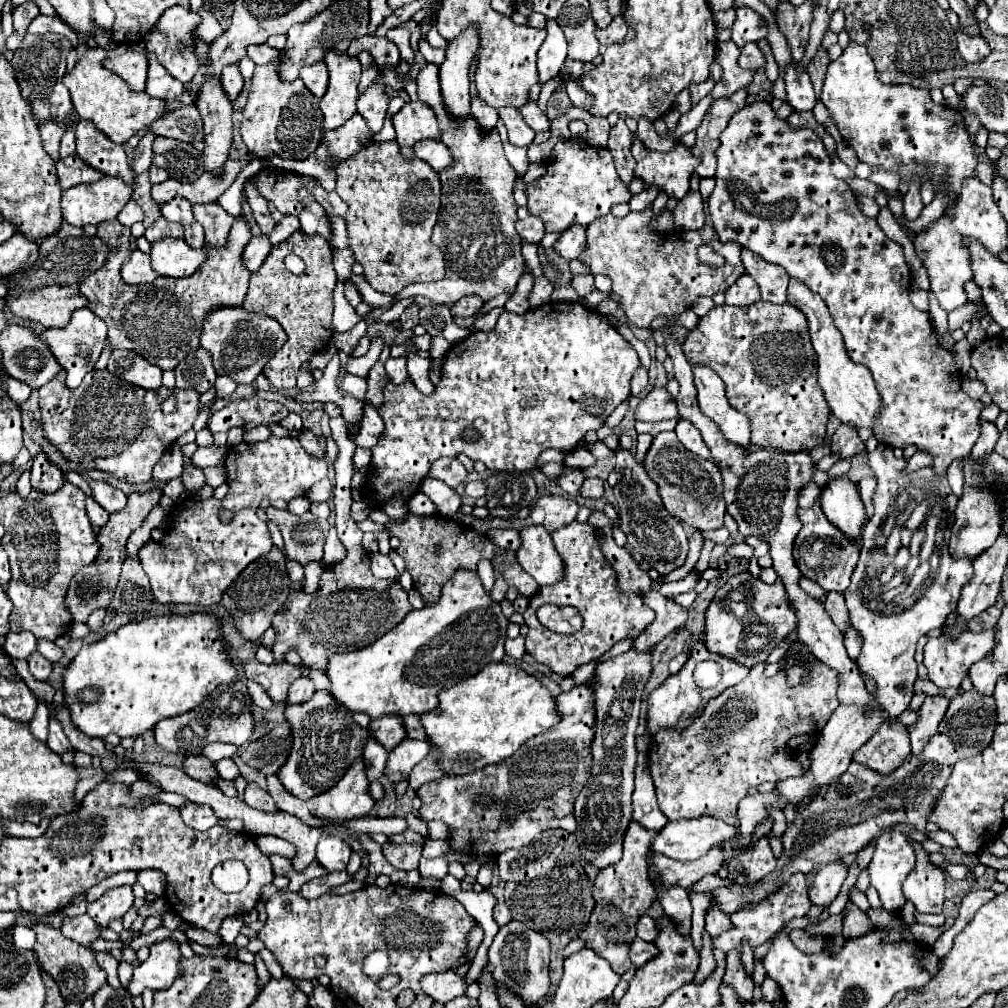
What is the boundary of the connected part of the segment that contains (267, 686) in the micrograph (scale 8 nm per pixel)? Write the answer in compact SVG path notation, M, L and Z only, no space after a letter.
M245 661L245 677L259 683L273 699L273 703L285 703L289 685L301 677L301 671L289 663L263 665L259 661Z

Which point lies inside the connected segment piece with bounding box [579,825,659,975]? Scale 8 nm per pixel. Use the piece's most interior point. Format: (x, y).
(623, 892)

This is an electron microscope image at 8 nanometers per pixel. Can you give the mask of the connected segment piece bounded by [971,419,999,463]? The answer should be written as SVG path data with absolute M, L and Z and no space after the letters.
M979 419L979 427L981 427L981 435L971 451L971 459L975 463L981 463L985 459L985 455L989 455L989 451L995 451L995 445L999 439L999 429L995 427L995 423Z

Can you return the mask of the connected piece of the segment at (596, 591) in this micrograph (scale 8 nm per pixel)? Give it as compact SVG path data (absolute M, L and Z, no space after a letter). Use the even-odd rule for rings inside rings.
M573 521L567 527L553 531L551 537L559 555L565 561L565 577L553 587L539 587L539 591L531 597L531 603L523 613L525 623L529 627L529 633L525 637L525 647L527 647L527 653L535 657L537 663L549 665L551 671L567 677L579 665L589 663L591 659L597 659L603 653L607 653L617 641L625 637L637 637L653 621L655 613L653 609L643 605L641 595L625 597L623 593L617 593L613 569L607 563L605 555L601 553L601 547L597 541L597 527L593 527L591 523ZM547 603L553 603L559 607L563 605L575 607L583 617L583 627L569 635L555 633L543 627L535 613L541 605L547 605Z

